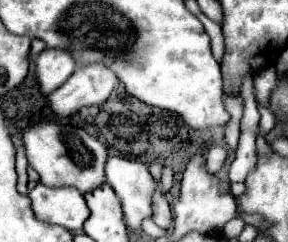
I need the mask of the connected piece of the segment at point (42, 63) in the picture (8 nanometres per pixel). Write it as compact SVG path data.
M44 50L36 58L36 82L40 92L46 96L52 90L56 90L60 84L64 84L72 72L76 70L76 64L72 62L70 54L64 54L64 50Z

